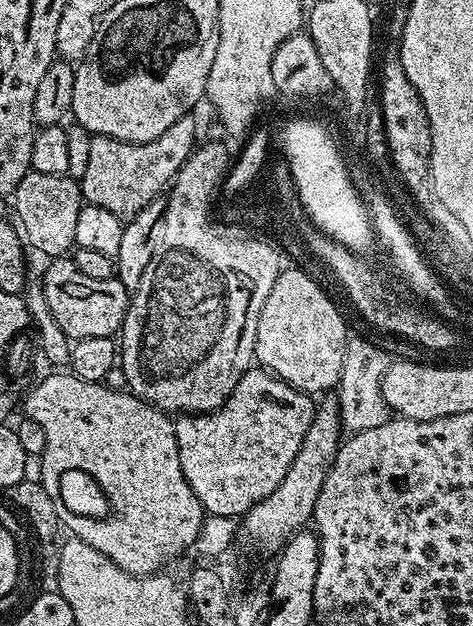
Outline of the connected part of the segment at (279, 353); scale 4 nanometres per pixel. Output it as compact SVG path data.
M285 267L258 318L255 359L299 392L324 394L339 385L349 339L350 331L335 302L320 289L319 282L311 280L300 268Z

